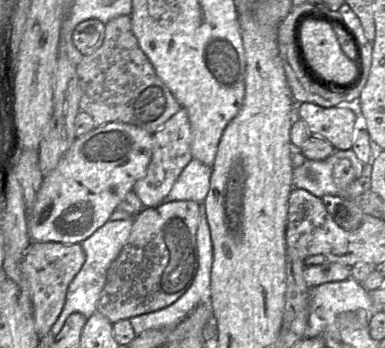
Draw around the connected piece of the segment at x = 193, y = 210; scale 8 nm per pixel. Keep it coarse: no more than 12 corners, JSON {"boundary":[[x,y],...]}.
{"boundary":[[200,205],[134,216],[97,312],[113,324],[192,285]]}

